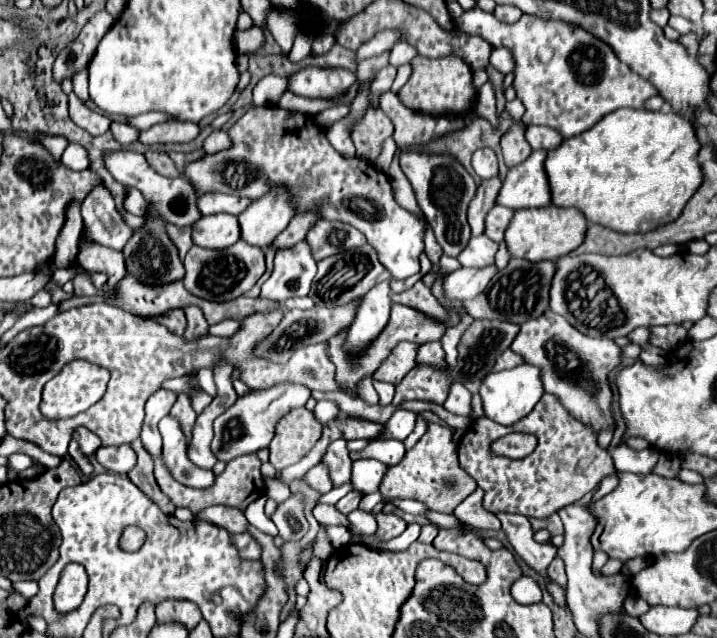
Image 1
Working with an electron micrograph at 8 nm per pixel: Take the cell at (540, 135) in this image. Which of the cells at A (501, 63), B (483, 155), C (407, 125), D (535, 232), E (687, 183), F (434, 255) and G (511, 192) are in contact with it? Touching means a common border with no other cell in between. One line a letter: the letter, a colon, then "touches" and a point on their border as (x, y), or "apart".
A: apart
B: apart
C: apart
D: apart
E: touches (556, 146)
F: apart
G: touches (540, 149)

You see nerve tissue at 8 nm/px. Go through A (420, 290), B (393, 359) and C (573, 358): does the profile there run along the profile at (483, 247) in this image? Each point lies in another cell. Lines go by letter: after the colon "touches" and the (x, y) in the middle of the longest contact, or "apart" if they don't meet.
A: apart
B: apart
C: apart

